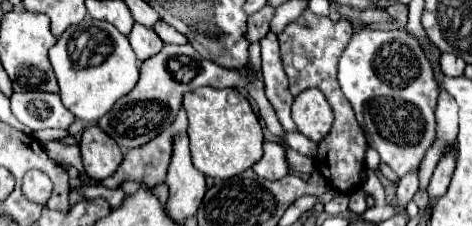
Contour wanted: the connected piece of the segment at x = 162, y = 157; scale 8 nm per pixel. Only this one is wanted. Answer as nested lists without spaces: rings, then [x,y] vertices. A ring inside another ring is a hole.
[[[180,107],[176,121],[170,125],[170,129],[162,131],[160,135],[154,137],[154,141],[150,141],[138,149],[128,149],[118,171],[110,179],[104,179],[102,185],[114,189],[126,179],[146,181],[148,185],[162,183],[166,177],[166,171],[168,171],[168,163],[170,163],[172,137],[178,131],[186,131],[186,125],[188,125],[186,111],[184,111],[184,107]]]

